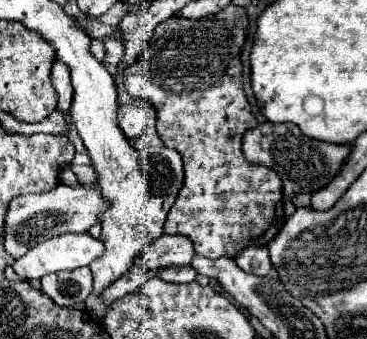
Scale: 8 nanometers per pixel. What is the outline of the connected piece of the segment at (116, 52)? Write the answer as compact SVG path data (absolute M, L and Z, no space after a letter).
M104 39L104 47L106 47L106 63L120 65L124 59L124 45L114 39Z

